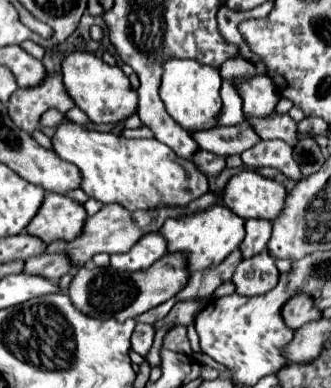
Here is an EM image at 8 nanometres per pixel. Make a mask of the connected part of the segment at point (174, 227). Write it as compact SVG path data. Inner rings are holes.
M214 205L204 211L184 215L182 219L166 219L160 229L160 235L166 239L168 253L186 253L188 271L206 271L222 263L244 239L244 219L234 215L228 207Z

